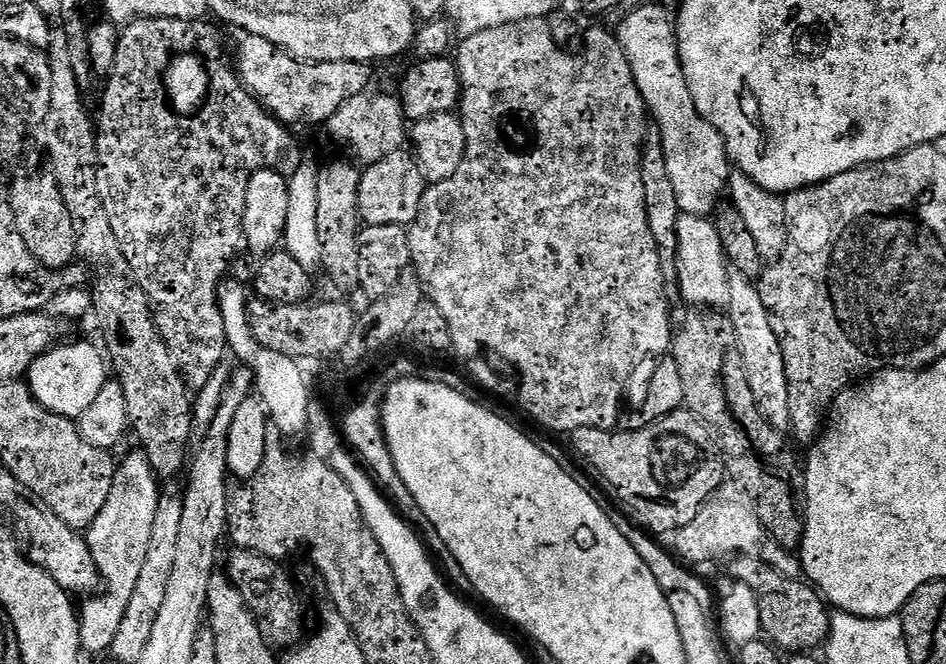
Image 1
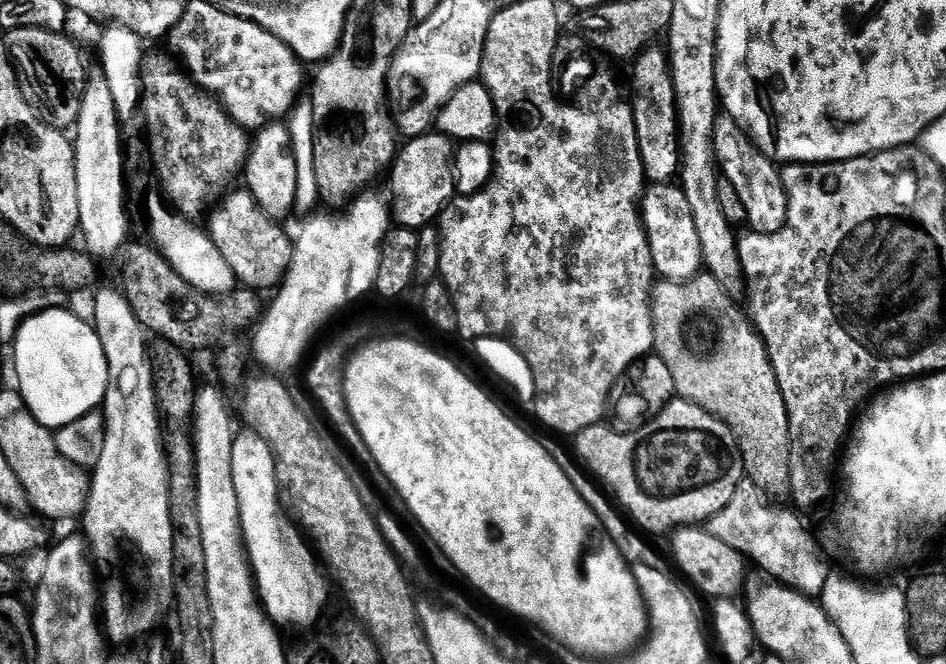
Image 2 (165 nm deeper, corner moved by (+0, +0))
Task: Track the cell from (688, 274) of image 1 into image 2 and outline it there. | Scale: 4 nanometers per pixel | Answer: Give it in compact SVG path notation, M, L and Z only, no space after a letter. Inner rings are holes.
M672 182L652 184L642 196L642 225L648 238L652 267L663 279L688 280L701 271L703 252L683 188Z

